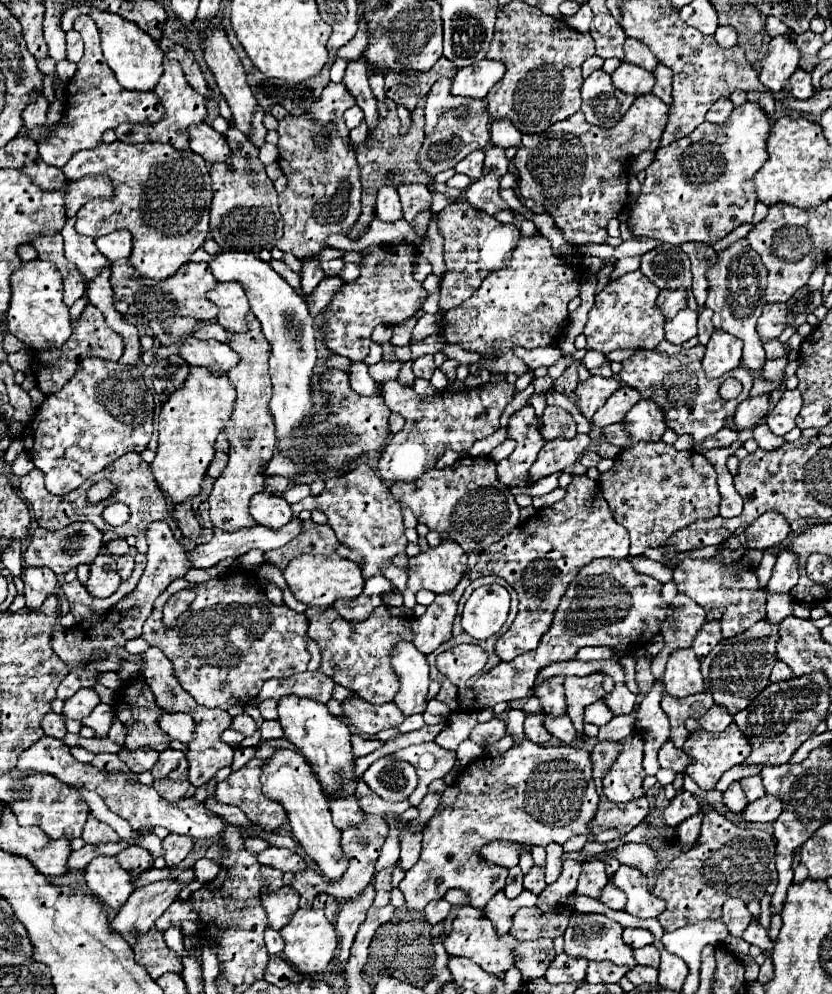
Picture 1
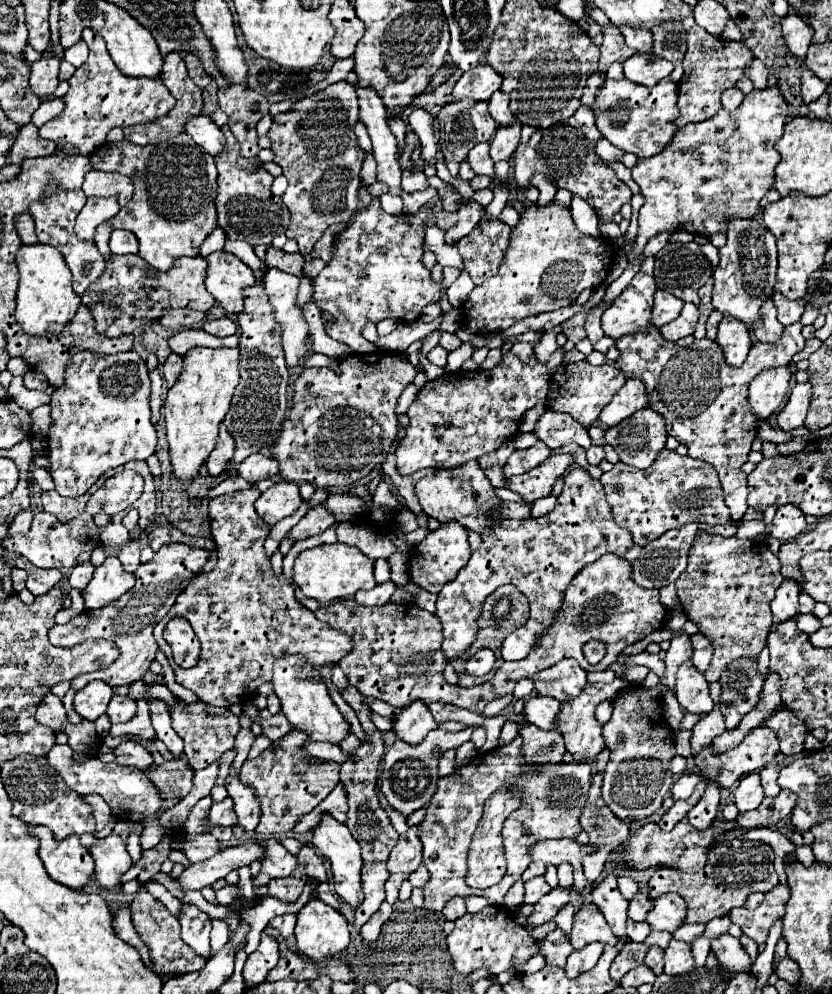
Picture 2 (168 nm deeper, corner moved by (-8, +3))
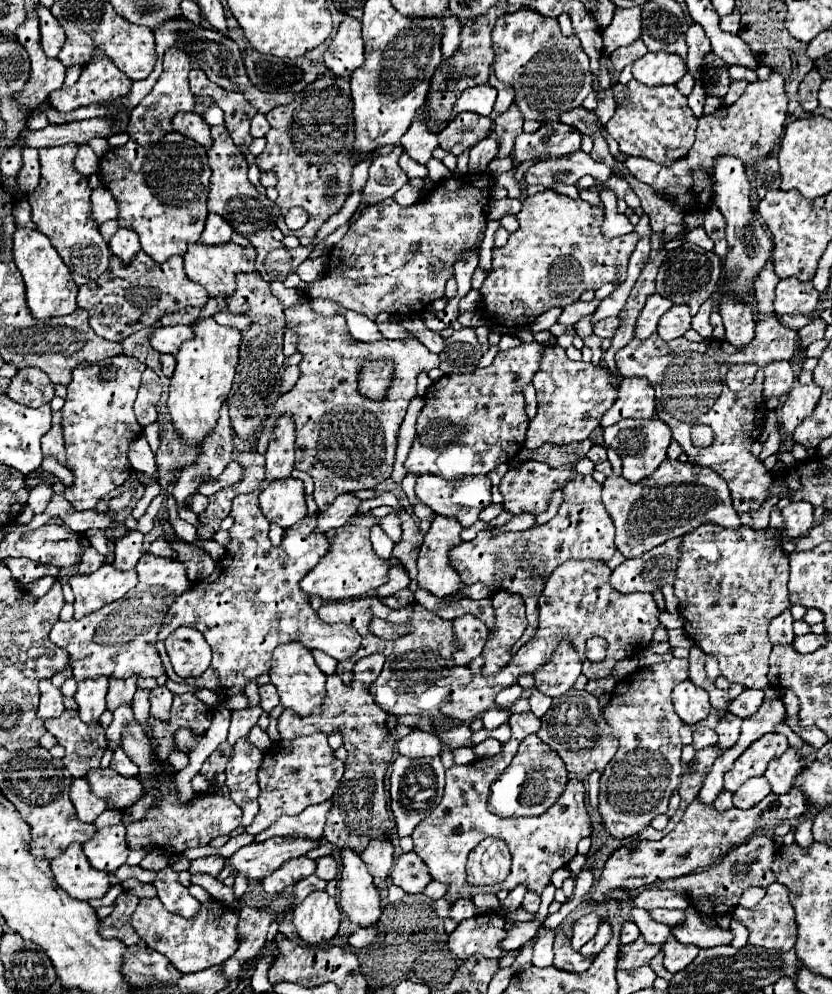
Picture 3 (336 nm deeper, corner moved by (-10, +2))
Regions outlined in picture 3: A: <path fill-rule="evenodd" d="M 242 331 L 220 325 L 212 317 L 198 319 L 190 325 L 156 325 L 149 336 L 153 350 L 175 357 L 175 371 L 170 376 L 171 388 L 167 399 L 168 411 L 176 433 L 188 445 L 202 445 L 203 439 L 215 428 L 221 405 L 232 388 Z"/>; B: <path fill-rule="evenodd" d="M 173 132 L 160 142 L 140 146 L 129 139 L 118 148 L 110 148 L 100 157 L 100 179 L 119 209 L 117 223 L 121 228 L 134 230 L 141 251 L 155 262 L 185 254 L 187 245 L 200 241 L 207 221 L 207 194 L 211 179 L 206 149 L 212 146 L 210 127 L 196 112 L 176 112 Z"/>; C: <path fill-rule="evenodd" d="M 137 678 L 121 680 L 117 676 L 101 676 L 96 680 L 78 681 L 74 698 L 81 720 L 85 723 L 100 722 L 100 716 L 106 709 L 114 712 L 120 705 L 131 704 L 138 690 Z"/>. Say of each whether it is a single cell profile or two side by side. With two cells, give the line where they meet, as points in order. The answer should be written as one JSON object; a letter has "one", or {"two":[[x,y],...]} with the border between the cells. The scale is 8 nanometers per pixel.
{"A":{"two":[[190,324],[192,336],[185,340],[174,354]]},"B":{"two":[[174,131],[190,137],[206,148]]},"C":{"two":[[110,677],[105,694],[106,708]]}}

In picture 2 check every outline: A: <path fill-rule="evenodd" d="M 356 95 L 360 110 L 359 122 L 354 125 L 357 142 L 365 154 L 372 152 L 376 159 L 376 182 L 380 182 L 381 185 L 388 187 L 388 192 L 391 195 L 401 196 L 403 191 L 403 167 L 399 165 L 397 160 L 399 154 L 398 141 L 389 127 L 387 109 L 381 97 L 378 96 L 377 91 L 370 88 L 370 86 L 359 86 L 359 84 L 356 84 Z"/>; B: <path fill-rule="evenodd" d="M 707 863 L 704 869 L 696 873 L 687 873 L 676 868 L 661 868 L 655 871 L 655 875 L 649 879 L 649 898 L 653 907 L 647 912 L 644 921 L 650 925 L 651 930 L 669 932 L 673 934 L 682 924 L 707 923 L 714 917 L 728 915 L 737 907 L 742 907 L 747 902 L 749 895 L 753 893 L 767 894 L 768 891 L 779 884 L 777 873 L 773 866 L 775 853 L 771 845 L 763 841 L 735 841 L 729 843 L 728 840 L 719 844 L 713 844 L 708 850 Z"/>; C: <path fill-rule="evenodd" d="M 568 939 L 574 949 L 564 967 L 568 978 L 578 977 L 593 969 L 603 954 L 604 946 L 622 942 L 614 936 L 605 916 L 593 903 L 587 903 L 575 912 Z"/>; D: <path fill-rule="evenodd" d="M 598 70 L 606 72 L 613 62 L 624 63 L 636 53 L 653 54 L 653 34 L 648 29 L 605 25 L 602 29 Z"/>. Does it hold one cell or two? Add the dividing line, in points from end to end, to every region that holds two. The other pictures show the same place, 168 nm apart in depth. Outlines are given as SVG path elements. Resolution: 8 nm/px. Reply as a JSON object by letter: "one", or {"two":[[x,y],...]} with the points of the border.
{"A":{"two":[[359,120],[366,128],[371,141],[372,151]]},"B":{"two":[[651,898],[662,895],[665,892],[675,892],[686,905],[684,922]]},"C":{"two":[[603,946],[596,941],[574,950]]},"D":{"two":[[620,26],[619,29],[624,42],[636,52]]}}

